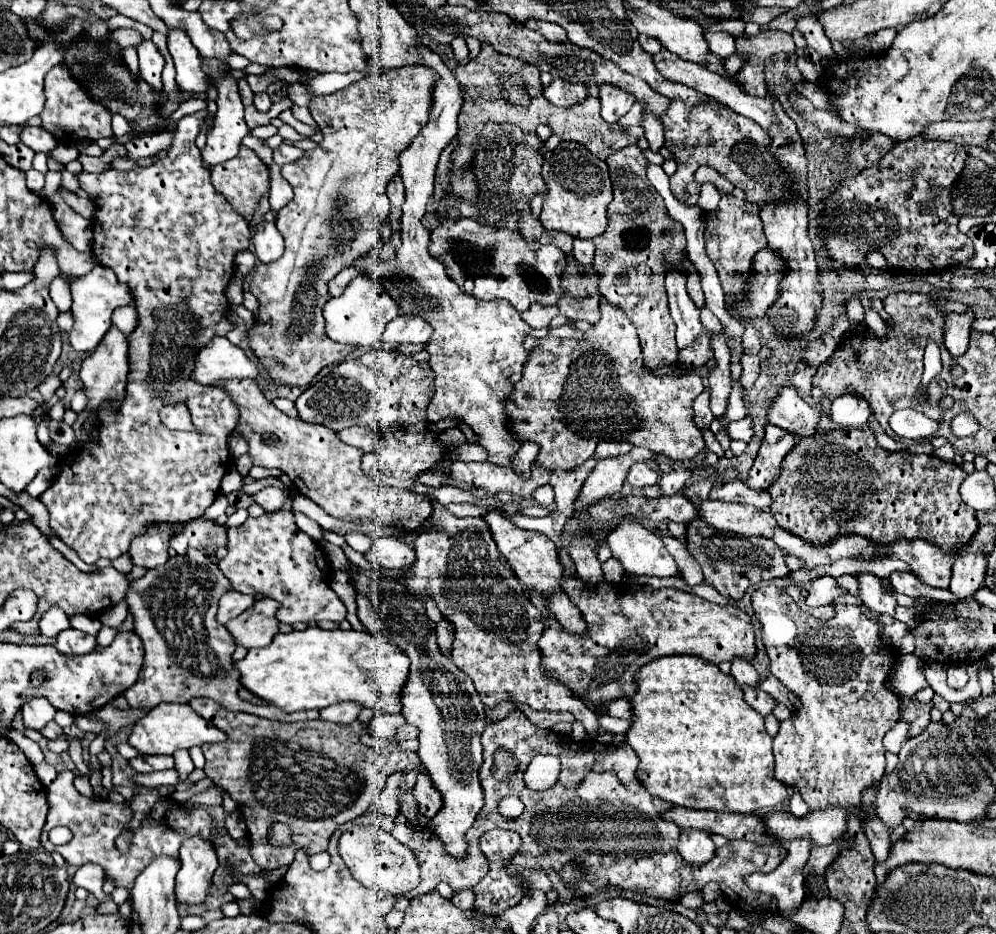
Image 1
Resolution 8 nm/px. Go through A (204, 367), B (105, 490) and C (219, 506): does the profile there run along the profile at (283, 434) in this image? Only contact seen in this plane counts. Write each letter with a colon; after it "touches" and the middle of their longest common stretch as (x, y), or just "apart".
A: touches (236, 378)
B: touches (233, 402)
C: apart

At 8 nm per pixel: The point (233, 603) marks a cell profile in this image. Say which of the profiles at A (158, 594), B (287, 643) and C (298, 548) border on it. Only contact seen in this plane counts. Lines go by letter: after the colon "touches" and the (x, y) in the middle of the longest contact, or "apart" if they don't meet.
A: touches (217, 608)
B: apart
C: touches (242, 592)

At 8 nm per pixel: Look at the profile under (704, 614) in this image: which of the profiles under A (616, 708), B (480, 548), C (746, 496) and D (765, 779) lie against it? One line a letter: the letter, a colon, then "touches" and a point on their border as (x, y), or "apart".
A: touches (616, 699)
B: touches (549, 675)
C: apart
D: touches (666, 656)

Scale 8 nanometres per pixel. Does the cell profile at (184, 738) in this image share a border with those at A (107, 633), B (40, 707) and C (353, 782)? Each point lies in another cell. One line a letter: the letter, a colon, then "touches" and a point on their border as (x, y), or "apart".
A: apart
B: apart
C: touches (211, 724)

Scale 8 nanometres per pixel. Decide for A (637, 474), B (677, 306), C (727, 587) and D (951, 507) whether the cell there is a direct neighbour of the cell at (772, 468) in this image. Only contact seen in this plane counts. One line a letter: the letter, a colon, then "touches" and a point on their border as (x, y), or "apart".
A: apart
B: apart
C: apart
D: touches (780, 465)

